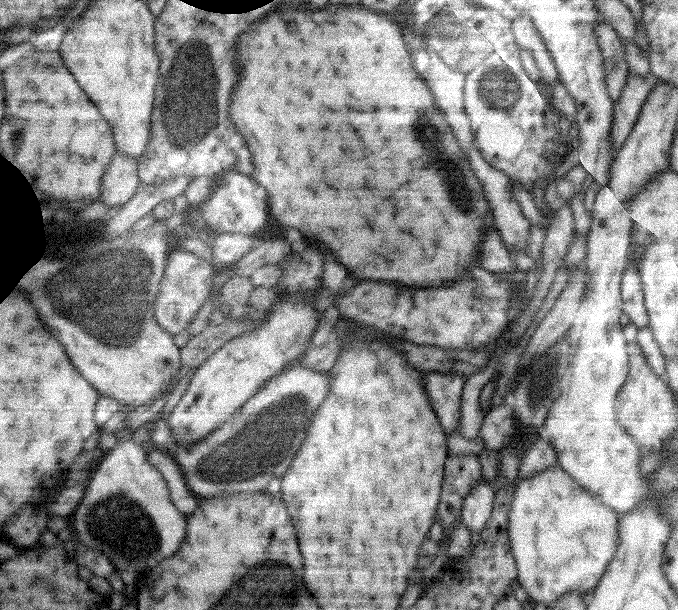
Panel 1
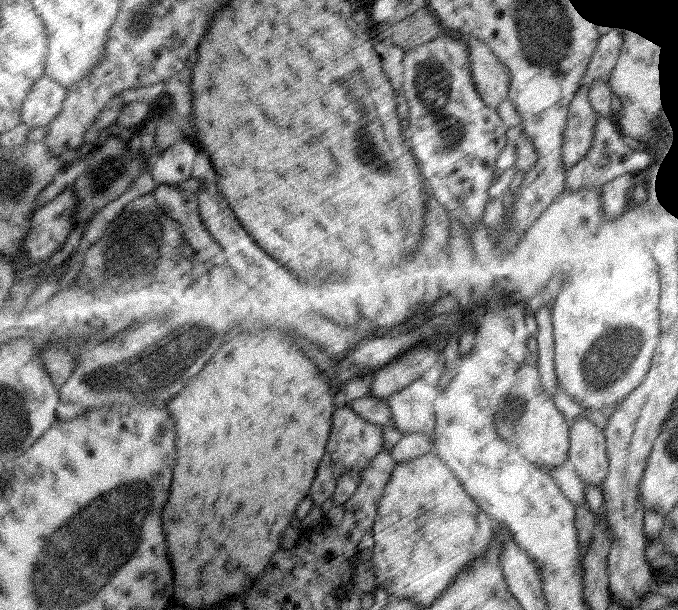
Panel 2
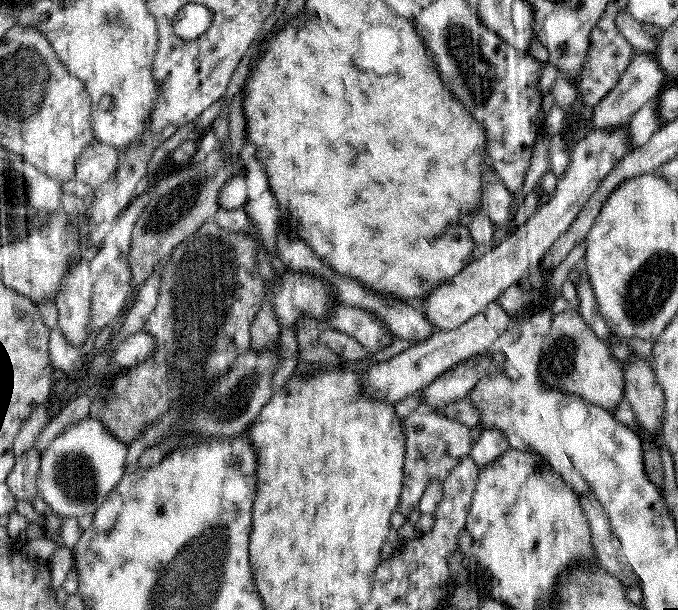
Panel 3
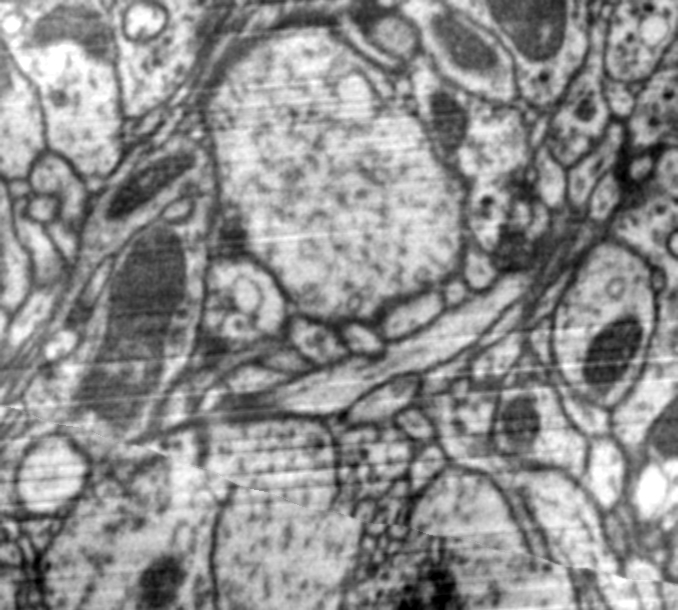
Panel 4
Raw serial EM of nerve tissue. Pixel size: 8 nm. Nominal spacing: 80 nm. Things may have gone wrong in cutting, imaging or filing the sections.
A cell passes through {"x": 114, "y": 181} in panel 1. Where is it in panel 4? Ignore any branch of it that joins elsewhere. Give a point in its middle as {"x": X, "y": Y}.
{"x": 53, "y": 175}

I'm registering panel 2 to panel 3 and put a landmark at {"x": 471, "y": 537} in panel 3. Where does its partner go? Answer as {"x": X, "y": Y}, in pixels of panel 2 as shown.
{"x": 381, "y": 540}

